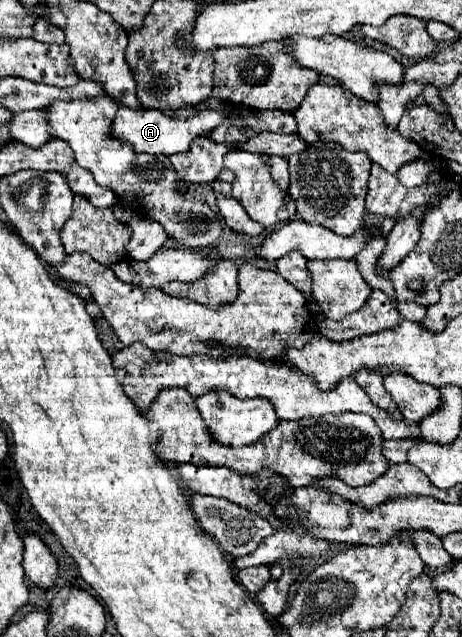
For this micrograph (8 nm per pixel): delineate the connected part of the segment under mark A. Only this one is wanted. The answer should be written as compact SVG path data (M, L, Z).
M120 107L112 127L110 127L110 137L130 143L134 147L136 153L150 153L150 155L172 155L172 153L182 153L190 147L190 141L194 137L206 137L210 133L210 129L214 129L220 123L230 121L228 117L224 117L218 111L212 109L204 109L202 113L198 113L196 117L190 117L186 121L180 119L172 119L168 115L164 115L162 111L152 111L152 109L144 109L144 111L132 111L126 107Z

